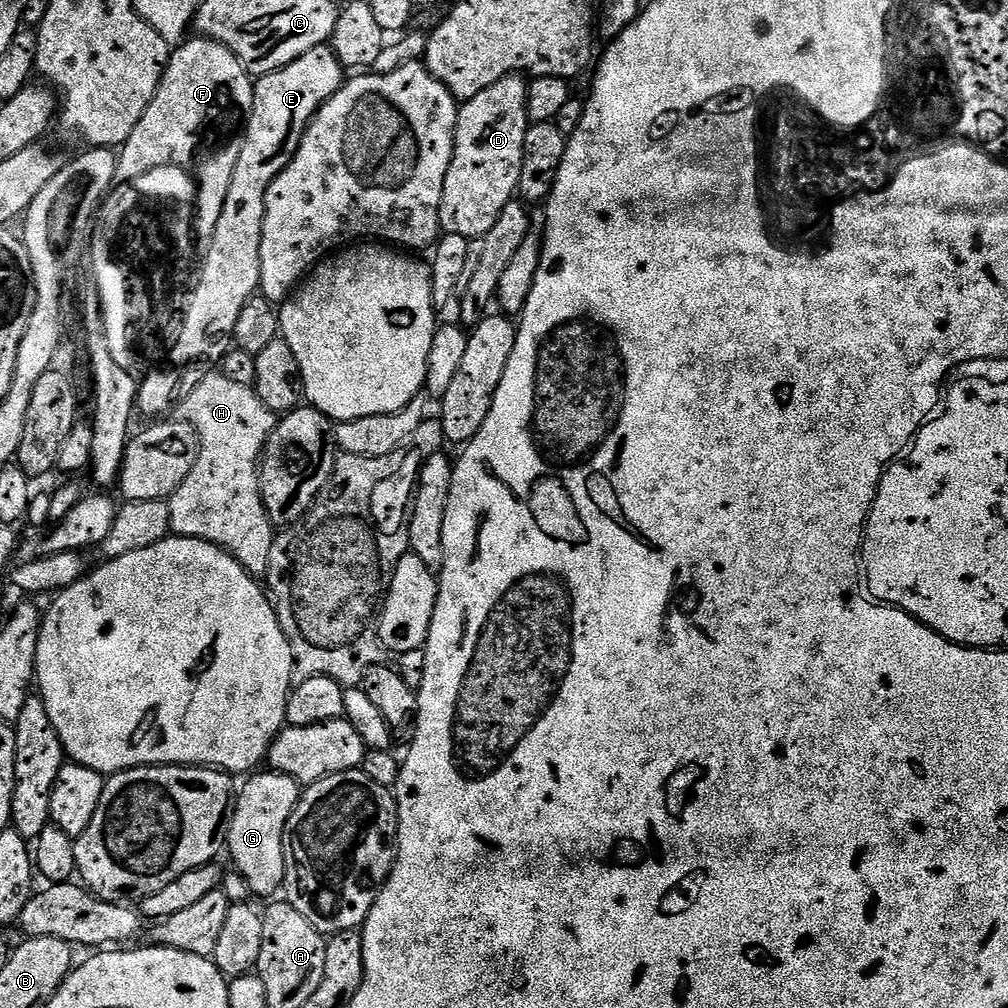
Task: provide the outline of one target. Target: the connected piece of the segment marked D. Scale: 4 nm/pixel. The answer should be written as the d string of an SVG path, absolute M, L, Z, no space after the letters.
M513 74L486 86L482 94L463 101L456 113L454 154L446 182L442 186L440 226L444 232L462 234L462 238L479 240L498 222L502 206L517 195L520 187L522 154L528 129L528 80Z

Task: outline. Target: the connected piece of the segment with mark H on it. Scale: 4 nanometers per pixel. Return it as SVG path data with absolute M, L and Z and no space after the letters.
M223 371L208 372L196 385L192 388L192 393L188 397L181 399L178 404L179 415L188 423L194 426L194 430L200 439L200 449L198 450L198 462L194 462L194 470L190 470L190 474L186 474L186 482L182 482L182 486L168 500L168 509L170 510L170 522L172 523L172 532L178 536L186 538L198 538L205 540L211 544L216 544L220 548L224 548L234 557L239 564L244 567L250 575L257 578L267 577L268 567L270 566L270 546L274 539L274 525L272 519L266 514L266 506L262 502L262 494L260 493L260 455L264 453L266 442L270 438L270 434L276 428L278 423L277 413L264 405L262 398L258 398L255 387L247 388L238 382L231 381L230 378L224 376Z

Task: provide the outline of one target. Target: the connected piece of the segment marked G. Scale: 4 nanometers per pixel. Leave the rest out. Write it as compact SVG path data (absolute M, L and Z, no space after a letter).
M271 770L245 780L234 801L226 852L232 855L231 867L246 878L253 897L272 896L284 886L284 831L302 788L294 777Z

